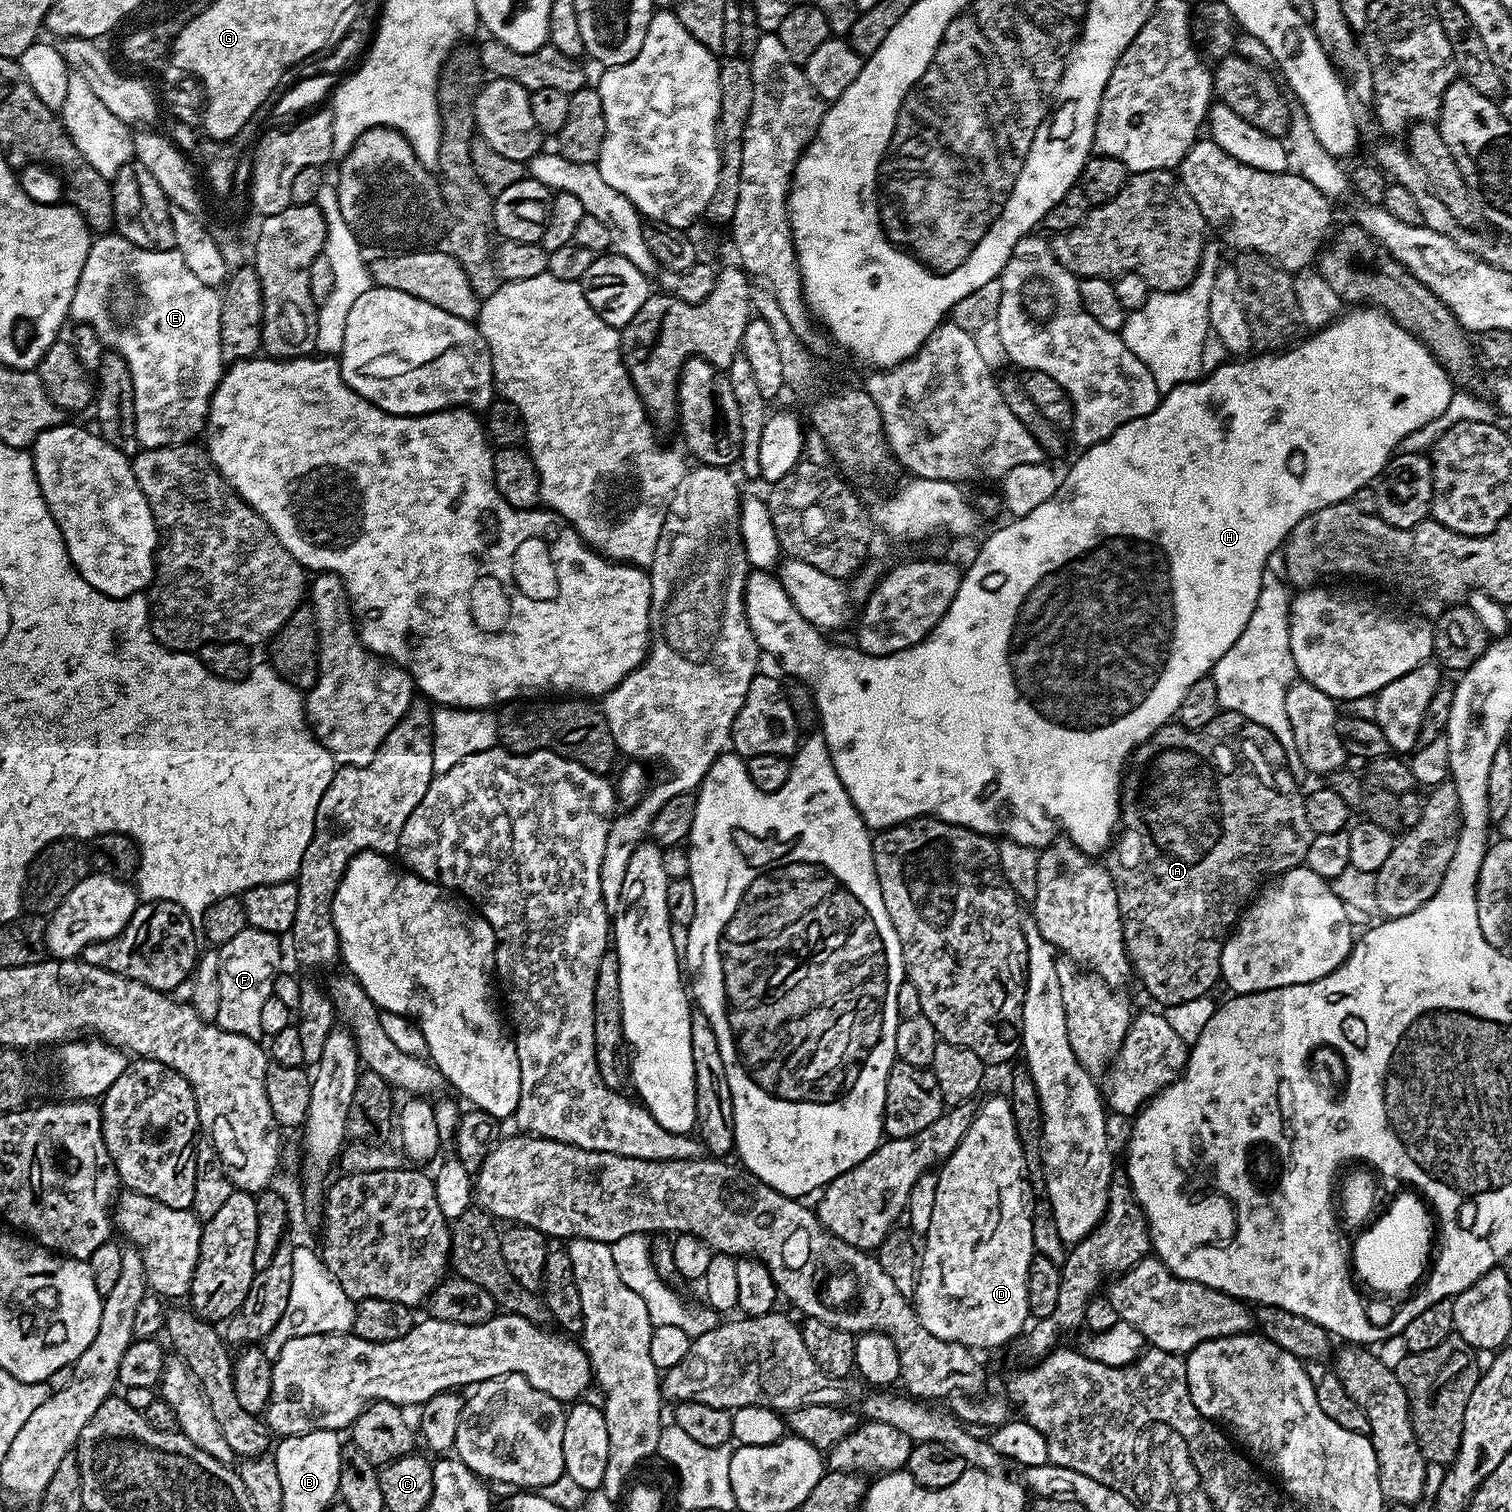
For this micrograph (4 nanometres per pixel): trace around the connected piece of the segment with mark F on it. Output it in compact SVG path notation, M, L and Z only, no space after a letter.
M246 927L242 934L219 945L221 958L218 982L222 985L222 999L214 1022L222 1030L248 1036L254 1041L259 1041L264 1036L262 1006L273 996L272 987L282 968L280 944L276 940L279 939L275 932Z

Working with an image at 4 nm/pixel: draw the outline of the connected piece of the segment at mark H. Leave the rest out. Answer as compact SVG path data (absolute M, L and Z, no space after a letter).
M1356 306L1348 311L1345 311L1332 324L1313 331L1309 335L1312 337L1305 344L1296 342L1278 352L1264 352L1263 354L1256 354L1260 356L1253 355L1251 358L1236 358L1228 362L1232 364L1218 365L1212 373L1209 371L1201 379L1194 380L1190 384L1180 384L1176 388L1171 388L1169 392L1161 395L1159 406L1150 414L1126 422L1126 426L1119 428L1103 444L1095 444L1093 448L1083 449L1079 453L1081 456L1073 462L1072 469L1065 476L1063 473L1056 493L1046 502L1042 502L1042 506L1038 506L1038 510L1030 510L1030 514L1009 519L1007 521L1009 524L1005 528L1000 528L997 532L992 532L985 538L984 545L980 548L980 553L972 560L972 565L968 569L966 567L963 569L958 594L954 598L954 602L950 602L944 617L934 626L934 630L926 639L906 650L898 650L889 656L871 656L860 651L855 646L843 648L840 644L831 644L824 637L827 635L821 629L813 626L806 618L802 618L802 614L798 614L798 610L794 610L794 602L790 602L786 590L771 571L749 571L748 581L744 587L744 609L746 610L748 625L756 639L756 645L760 647L761 653L768 655L769 652L770 655L777 656L780 659L781 666L789 672L787 674L789 677L803 681L811 689L816 699L819 723L821 725L823 723L832 724L830 747L832 749L834 770L838 770L838 778L842 782L846 794L850 794L858 814L864 819L864 824L869 830L893 828L896 824L905 824L906 821L916 820L919 816L935 816L937 820L944 820L947 824L957 824L963 828L981 832L983 836L1022 842L1022 846L1030 846L1037 850L1045 848L1047 844L1051 844L1053 840L1057 839L1059 832L1056 831L1061 828L1064 831L1061 833L1071 840L1074 846L1078 846L1090 857L1096 858L1099 857L1099 852L1106 851L1105 853L1107 853L1109 851L1110 845L1117 835L1118 825L1122 820L1122 773L1125 771L1132 753L1136 751L1139 744L1145 744L1161 726L1169 723L1175 717L1186 690L1190 690L1190 686L1194 686L1194 682L1198 682L1198 678L1209 675L1212 667L1218 662L1218 658L1222 658L1222 654L1226 654L1226 650L1230 650L1230 646L1234 646L1234 642L1238 642L1238 634L1242 634L1242 630L1246 630L1246 622L1250 622L1250 614L1254 614L1254 606L1258 602L1258 590L1262 586L1262 574L1269 567L1268 559L1271 558L1272 551L1275 548L1277 551L1292 533L1294 526L1298 526L1298 522L1302 522L1302 518L1306 518L1314 510L1322 510L1326 506L1351 501L1352 495L1358 489L1369 487L1384 471L1384 467L1397 451L1402 438L1405 438L1406 434L1410 434L1412 430L1425 426L1426 422L1433 422L1434 418L1438 418L1443 411L1446 411L1450 403L1454 391L1454 381L1445 368L1436 361L1430 349L1417 336L1410 335L1406 329L1398 326L1398 322L1391 320L1379 308Z

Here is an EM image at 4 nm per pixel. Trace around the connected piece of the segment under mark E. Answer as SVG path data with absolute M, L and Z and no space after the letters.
M119 234L97 235L89 246L70 316L73 321L92 327L105 349L117 352L126 362L134 382L134 414L141 448L186 444L205 431L208 407L222 375L220 297L217 289L195 276L182 254L175 250L146 250Z

